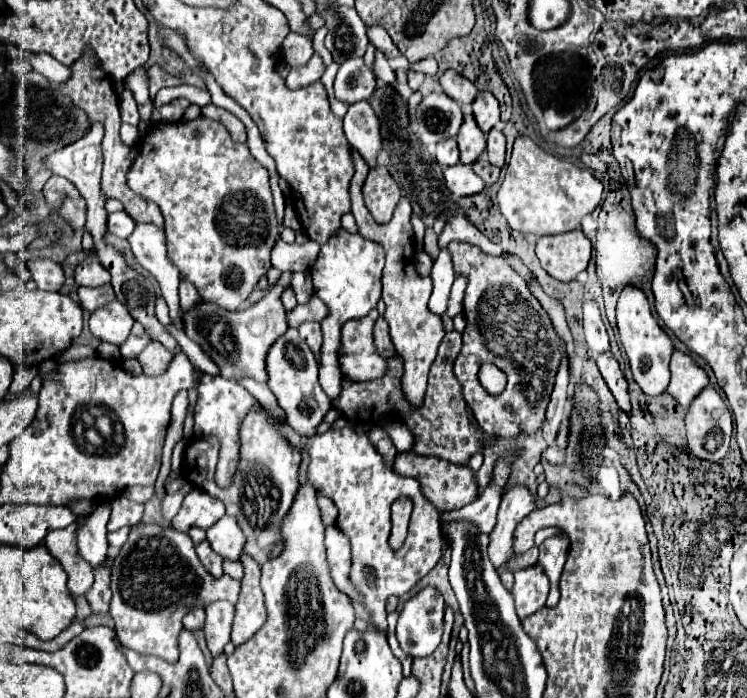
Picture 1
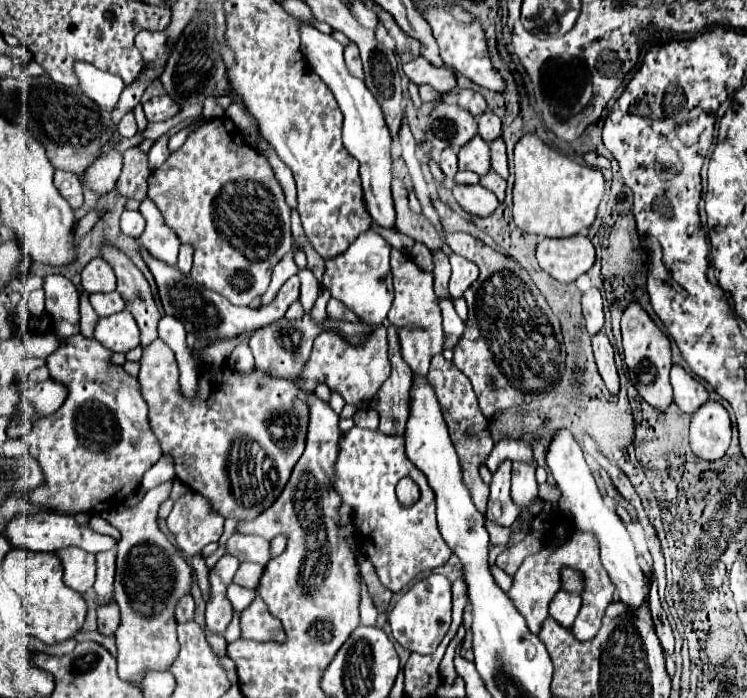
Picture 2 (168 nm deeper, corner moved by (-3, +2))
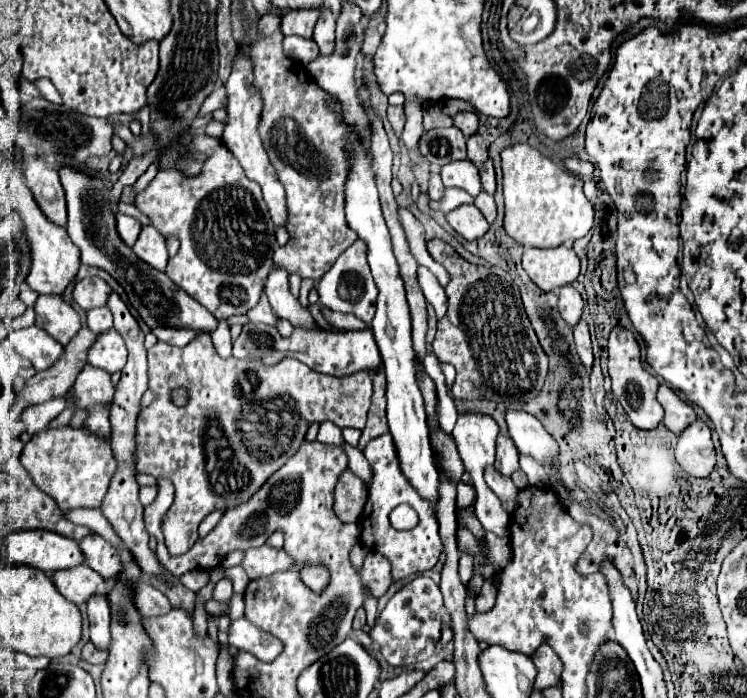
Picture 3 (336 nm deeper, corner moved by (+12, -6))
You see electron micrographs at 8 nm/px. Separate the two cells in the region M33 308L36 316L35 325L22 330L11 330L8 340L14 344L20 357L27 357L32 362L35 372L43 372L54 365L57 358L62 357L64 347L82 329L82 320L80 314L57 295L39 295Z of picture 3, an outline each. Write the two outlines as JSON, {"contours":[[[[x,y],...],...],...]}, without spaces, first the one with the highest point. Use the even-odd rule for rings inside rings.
{"contours":[[[[39,295],[33,306],[35,326],[42,328],[62,347],[82,329],[80,314],[57,295]]],[[[35,325],[22,330],[11,330],[8,340],[14,344],[20,357],[27,357],[32,362],[35,372],[43,372],[50,368],[64,352],[62,345],[50,337],[45,330]]]]}

